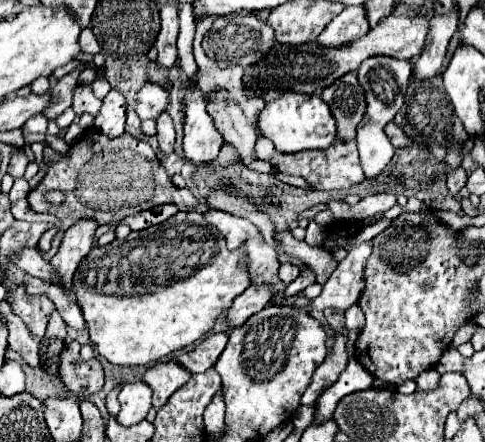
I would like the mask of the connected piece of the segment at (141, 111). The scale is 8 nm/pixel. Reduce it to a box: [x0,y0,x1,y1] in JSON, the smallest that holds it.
[137,82,171,120]

